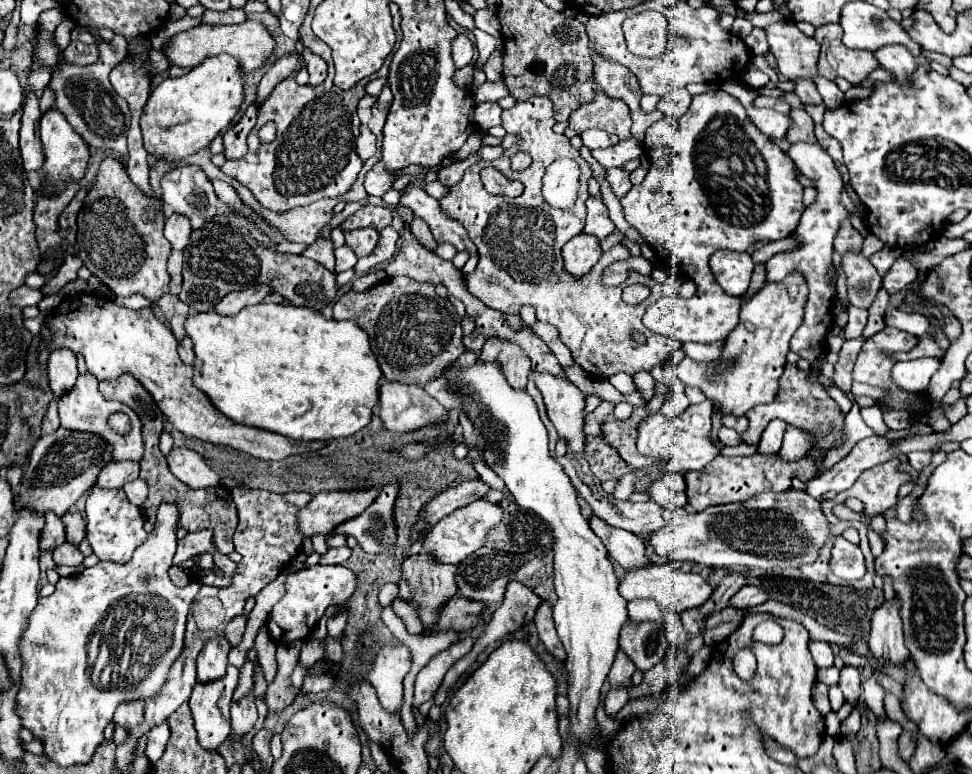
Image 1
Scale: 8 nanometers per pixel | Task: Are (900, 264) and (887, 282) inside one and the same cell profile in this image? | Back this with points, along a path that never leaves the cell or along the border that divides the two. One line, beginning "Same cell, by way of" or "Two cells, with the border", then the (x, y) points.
Same cell, by way of (897, 275)

